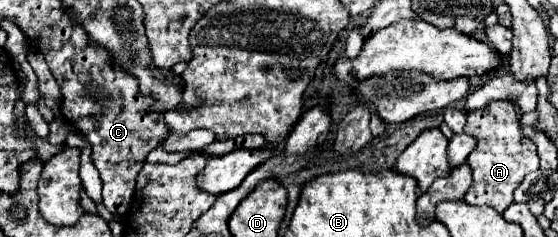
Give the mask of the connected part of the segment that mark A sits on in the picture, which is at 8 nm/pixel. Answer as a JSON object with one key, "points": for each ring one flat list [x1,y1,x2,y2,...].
{"points":[[492,101,486,109,470,111,466,121,466,133,472,135,478,145,468,157,468,165,474,175,474,185,466,193,464,201,468,205,488,205,498,213,504,213,512,203,514,189,522,183,522,179,538,169,540,157,534,141,530,141,518,123,518,115,510,101]]}

